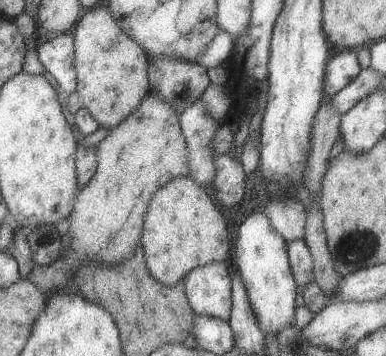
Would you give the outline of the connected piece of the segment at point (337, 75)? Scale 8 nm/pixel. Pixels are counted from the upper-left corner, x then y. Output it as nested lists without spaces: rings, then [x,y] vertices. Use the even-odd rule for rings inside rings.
[[[335,50],[326,65],[324,76],[324,94],[331,98],[338,91],[342,91],[362,71],[358,64],[357,51]]]

